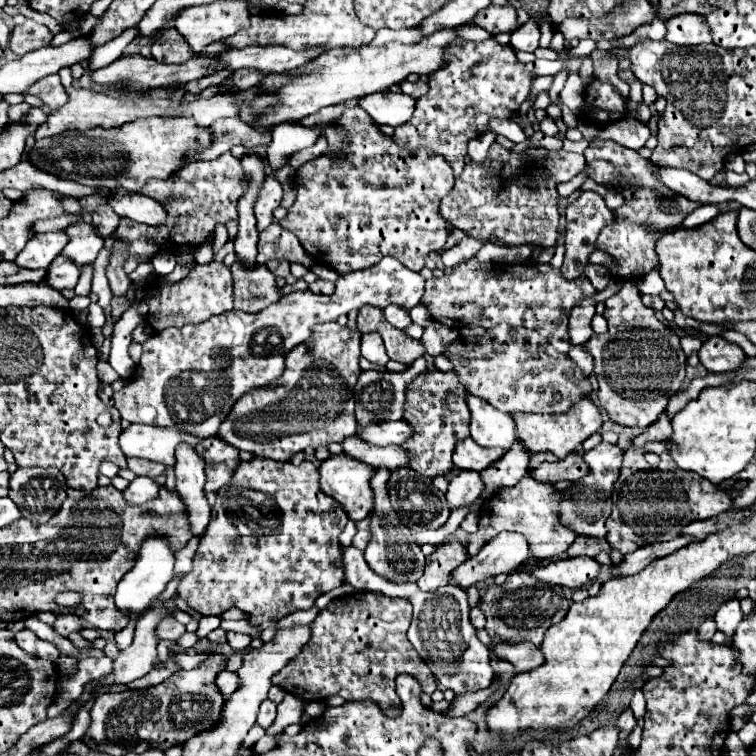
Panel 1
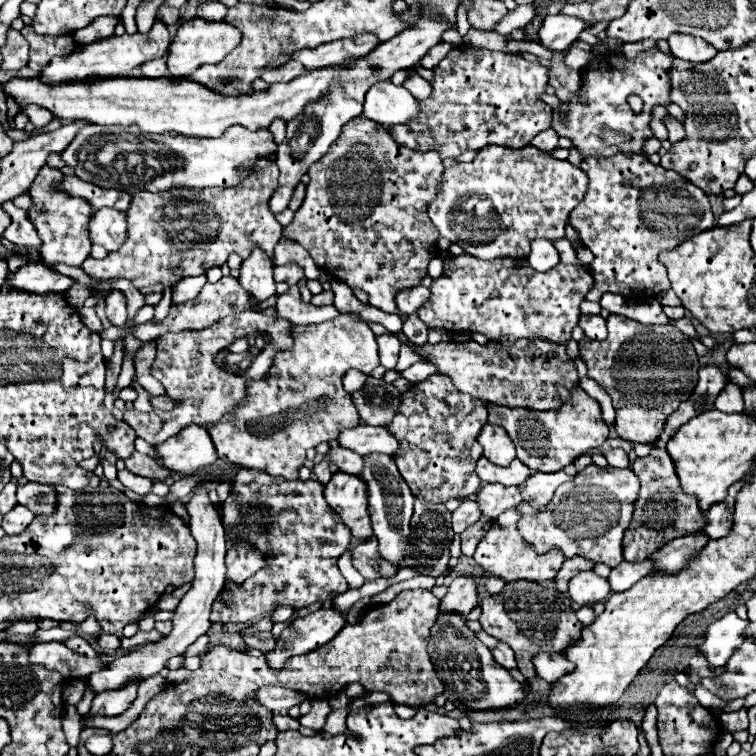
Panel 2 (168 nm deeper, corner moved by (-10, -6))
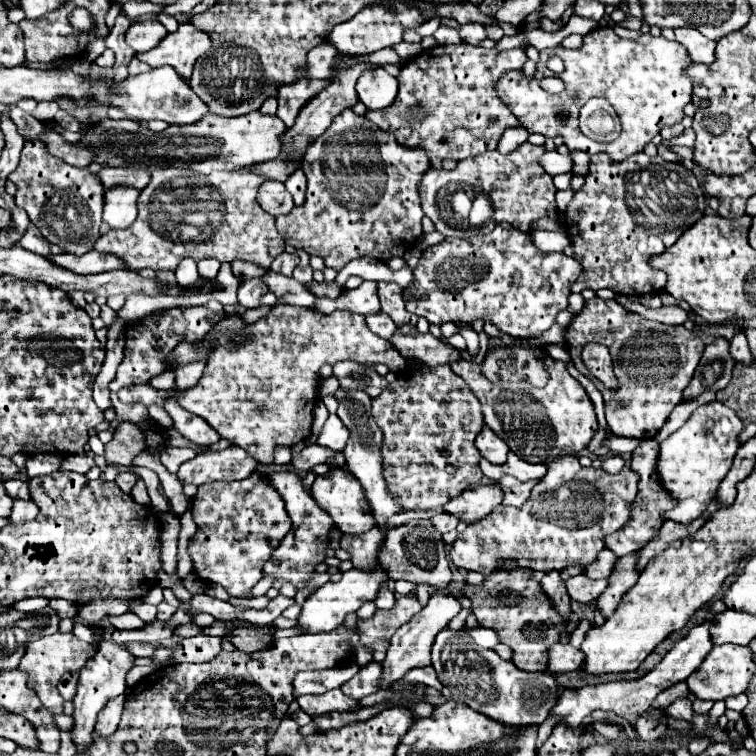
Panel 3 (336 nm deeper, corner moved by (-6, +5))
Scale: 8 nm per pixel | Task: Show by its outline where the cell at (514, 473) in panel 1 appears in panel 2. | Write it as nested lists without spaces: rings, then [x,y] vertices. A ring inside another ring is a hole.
[[[486,484],[476,494],[476,502],[486,518],[496,520],[502,512],[518,506],[522,502],[522,496],[516,486],[506,488],[502,484]]]

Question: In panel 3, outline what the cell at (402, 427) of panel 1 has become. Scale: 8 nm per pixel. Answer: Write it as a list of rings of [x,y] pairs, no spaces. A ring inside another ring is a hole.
[[[330,415],[326,419],[326,423],[322,427],[322,433],[316,439],[316,443],[326,445],[326,447],[330,447],[334,451],[342,451],[344,445],[346,445],[346,441],[348,441],[348,437],[350,437],[350,431],[342,425],[340,417],[338,415]]]

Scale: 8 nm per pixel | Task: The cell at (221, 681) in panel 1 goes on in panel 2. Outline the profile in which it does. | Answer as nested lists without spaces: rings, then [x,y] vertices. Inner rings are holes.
[[[264,686],[262,690],[258,690],[258,702],[264,704],[268,710],[272,712],[286,712],[296,704],[302,704],[308,700],[308,696],[304,692],[296,692],[296,690],[286,690],[286,688],[276,688],[276,686]]]

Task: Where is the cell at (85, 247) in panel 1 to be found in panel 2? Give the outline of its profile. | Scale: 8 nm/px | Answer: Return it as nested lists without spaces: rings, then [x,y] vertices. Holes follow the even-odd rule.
[[[102,208],[94,214],[90,222],[90,238],[94,244],[104,246],[108,252],[118,250],[126,240],[128,224],[126,224],[126,212]]]

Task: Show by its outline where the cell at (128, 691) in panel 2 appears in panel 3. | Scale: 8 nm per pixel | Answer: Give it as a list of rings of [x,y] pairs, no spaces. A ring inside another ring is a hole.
[[[126,695],[112,697],[112,699],[104,705],[104,709],[98,713],[98,733],[100,733],[102,737],[108,737],[108,735],[114,733],[114,729],[118,727],[124,701],[126,701]]]

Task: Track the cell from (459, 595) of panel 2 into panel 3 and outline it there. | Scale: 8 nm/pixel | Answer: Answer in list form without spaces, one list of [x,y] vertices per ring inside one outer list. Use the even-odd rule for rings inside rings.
[[[434,591],[430,595],[430,601],[426,603],[426,607],[414,615],[406,625],[402,625],[394,637],[390,639],[390,649],[388,649],[388,655],[386,659],[382,661],[382,667],[384,667],[384,675],[380,679],[380,687],[382,689],[390,689],[390,685],[398,679],[404,677],[406,671],[414,669],[414,667],[426,667],[430,665],[430,647],[434,643],[434,637],[440,629],[444,629],[448,625],[448,621],[452,617],[456,617],[460,613],[460,601],[456,595],[452,593],[444,593],[444,591]]]

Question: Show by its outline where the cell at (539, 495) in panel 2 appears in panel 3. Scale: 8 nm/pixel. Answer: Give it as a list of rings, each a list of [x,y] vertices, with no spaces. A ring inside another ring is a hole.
[[[502,477],[502,481],[500,481],[500,485],[502,485],[502,489],[506,489],[506,497],[504,497],[504,505],[512,505],[512,507],[522,507],[526,501],[528,501],[528,497],[530,497],[530,491],[532,491],[532,487],[538,483],[538,479],[536,481],[526,481],[526,483],[520,483],[518,479],[514,479],[514,477]]]

